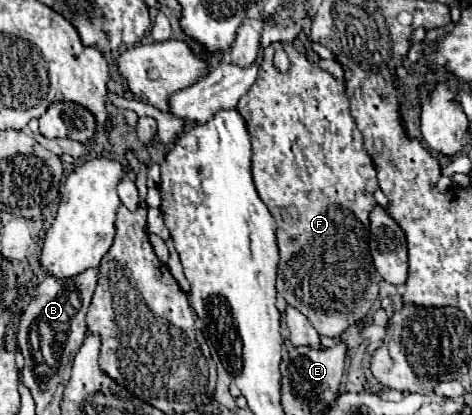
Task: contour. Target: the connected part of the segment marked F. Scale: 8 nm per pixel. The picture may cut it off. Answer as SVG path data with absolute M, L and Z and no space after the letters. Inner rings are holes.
M273 42L263 50L257 80L239 100L237 112L243 116L253 144L253 180L257 194L277 222L277 244L281 252L277 292L287 304L307 316L321 336L335 338L359 322L379 296L377 272L367 244L369 212L377 204L373 198L373 192L379 188L377 170L363 146L355 120L351 122L345 84L311 64L295 46ZM277 50L289 54L291 68L287 72L279 72L273 64Z

